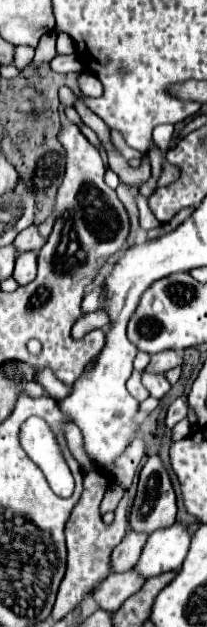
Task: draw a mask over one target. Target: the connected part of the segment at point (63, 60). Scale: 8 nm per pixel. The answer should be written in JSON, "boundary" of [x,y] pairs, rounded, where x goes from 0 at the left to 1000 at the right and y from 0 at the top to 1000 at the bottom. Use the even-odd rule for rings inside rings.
{"boundary":[[[280,88],[251,100],[242,100],[251,113],[280,113],[280,116],[329,116],[329,113],[396,113],[396,100],[367,88]]]}

